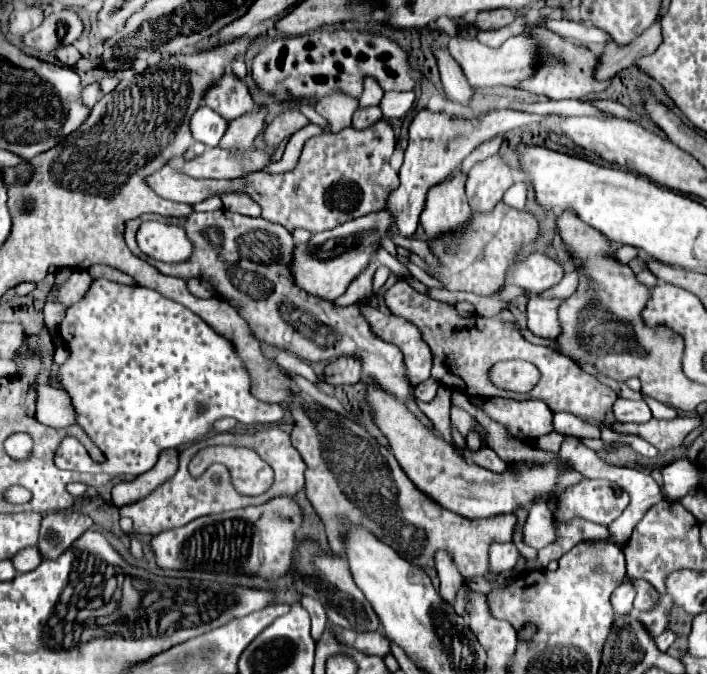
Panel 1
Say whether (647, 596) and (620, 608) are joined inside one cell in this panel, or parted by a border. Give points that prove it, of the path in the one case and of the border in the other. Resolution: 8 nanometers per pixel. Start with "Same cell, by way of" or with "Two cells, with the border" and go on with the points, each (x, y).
Two cells, with the border (632, 580), (636, 587), (636, 597), (633, 603), (634, 612)

